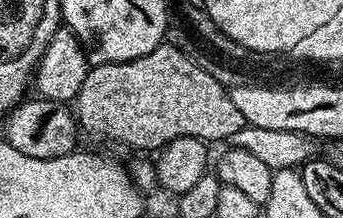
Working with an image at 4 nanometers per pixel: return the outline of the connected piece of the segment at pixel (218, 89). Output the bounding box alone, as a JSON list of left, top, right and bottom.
[75,43,246,151]

